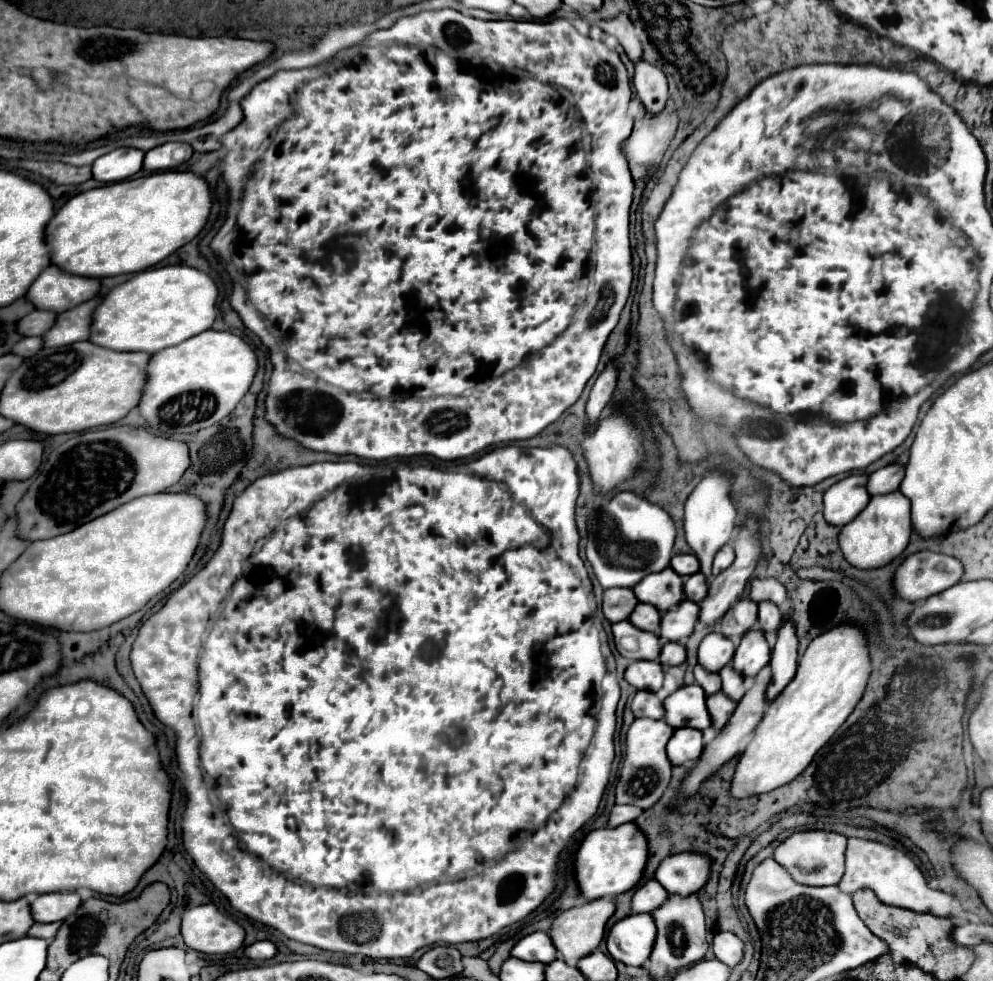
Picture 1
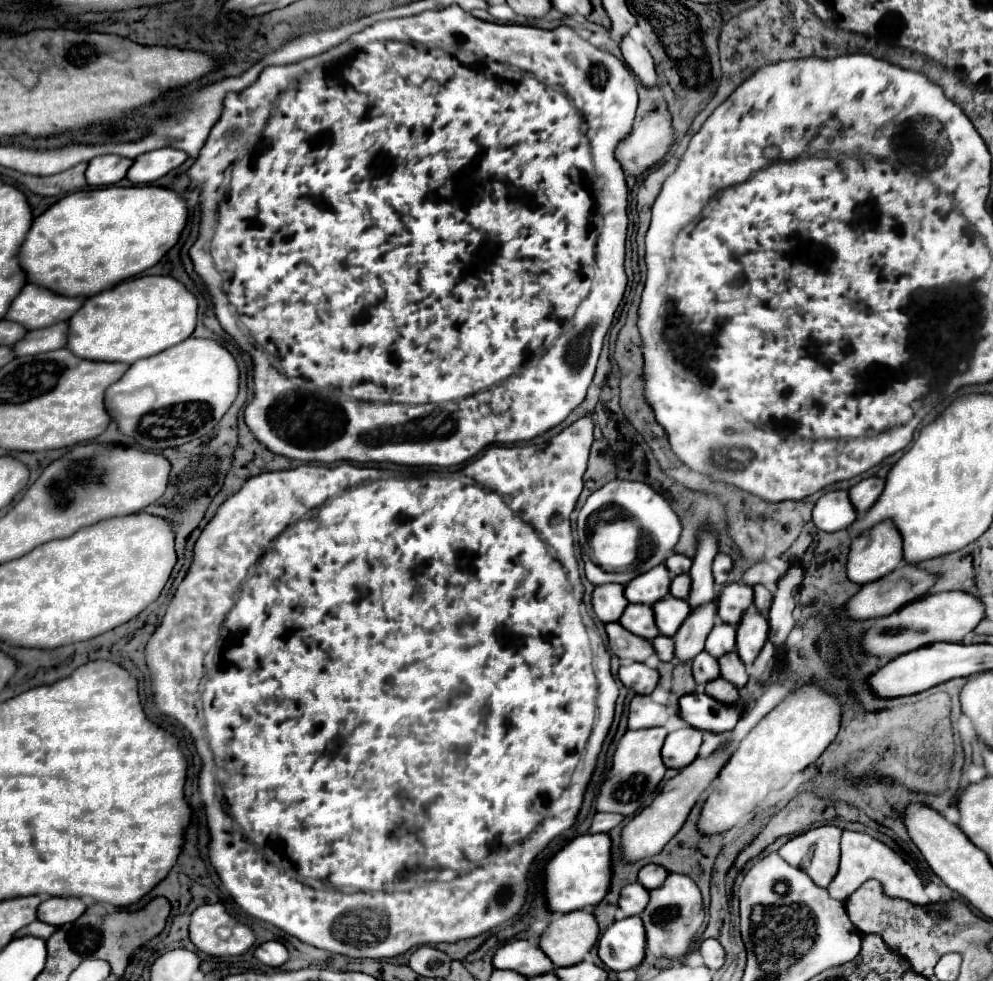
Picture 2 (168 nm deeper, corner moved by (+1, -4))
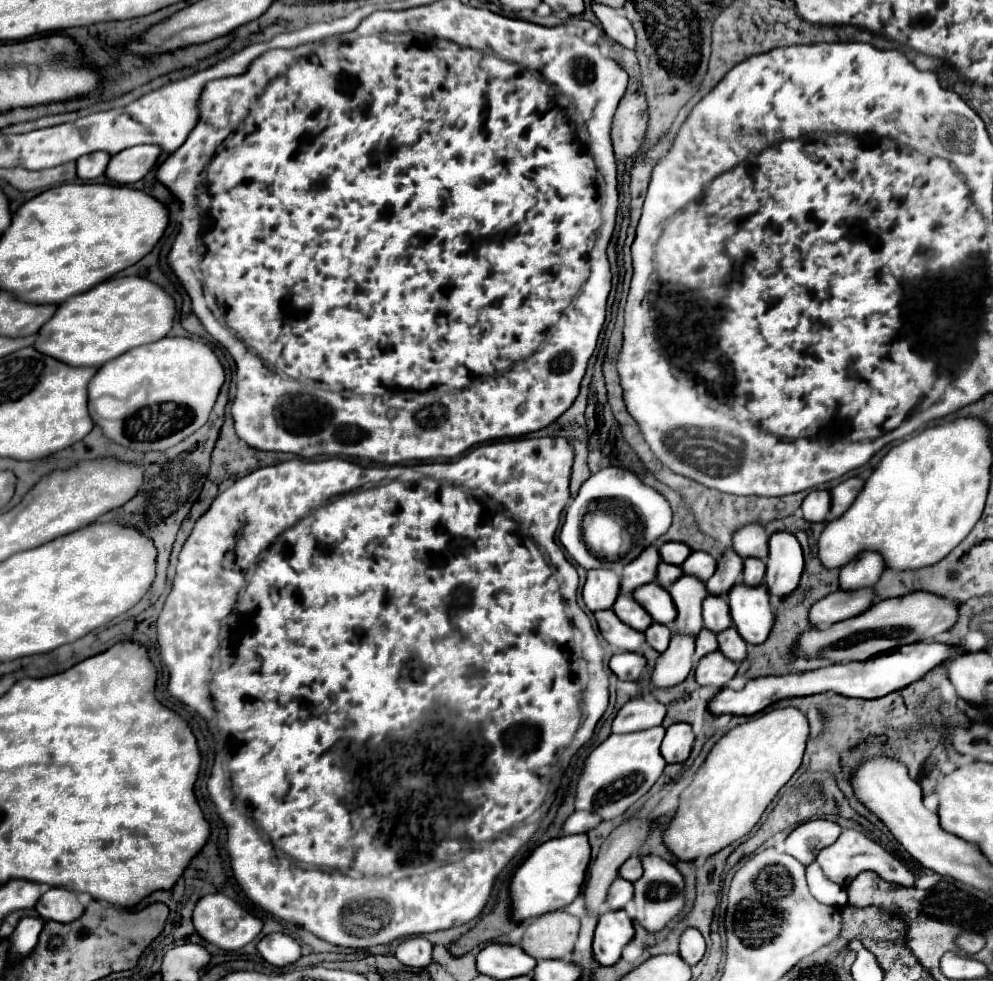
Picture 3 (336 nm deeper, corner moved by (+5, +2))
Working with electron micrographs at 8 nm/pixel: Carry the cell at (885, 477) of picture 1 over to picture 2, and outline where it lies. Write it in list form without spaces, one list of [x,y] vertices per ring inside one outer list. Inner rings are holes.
[[[871,476],[871,478],[865,478],[861,480],[859,484],[855,484],[851,490],[849,490],[849,496],[853,500],[853,506],[857,508],[857,514],[863,516],[881,496],[885,488],[885,478],[879,478],[879,476]]]

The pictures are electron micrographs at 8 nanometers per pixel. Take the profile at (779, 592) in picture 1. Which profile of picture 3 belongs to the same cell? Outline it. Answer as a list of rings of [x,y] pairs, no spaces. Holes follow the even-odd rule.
[[[745,524],[741,528],[737,528],[737,532],[733,534],[733,548],[741,558],[747,556],[755,556],[755,558],[763,558],[765,562],[765,554],[769,550],[767,546],[767,532],[761,524]]]

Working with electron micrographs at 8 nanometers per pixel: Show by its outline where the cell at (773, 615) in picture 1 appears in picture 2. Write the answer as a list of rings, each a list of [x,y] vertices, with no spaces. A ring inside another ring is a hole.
[[[757,586],[753,588],[755,590],[755,600],[753,600],[753,606],[761,612],[761,614],[767,614],[769,612],[769,606],[771,606],[771,592],[765,588],[765,586]]]

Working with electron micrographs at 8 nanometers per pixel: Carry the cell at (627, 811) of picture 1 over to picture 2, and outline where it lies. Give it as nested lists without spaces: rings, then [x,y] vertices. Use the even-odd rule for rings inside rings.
[[[599,812],[595,814],[593,818],[593,824],[591,824],[591,832],[609,832],[613,830],[615,826],[619,826],[623,822],[623,814],[615,814],[615,812]]]

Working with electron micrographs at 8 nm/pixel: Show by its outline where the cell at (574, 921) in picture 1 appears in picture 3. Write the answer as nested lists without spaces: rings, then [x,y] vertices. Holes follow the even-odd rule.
[[[555,910],[527,922],[521,938],[521,948],[535,960],[563,958],[573,952],[573,944],[579,936],[579,918],[565,910]]]

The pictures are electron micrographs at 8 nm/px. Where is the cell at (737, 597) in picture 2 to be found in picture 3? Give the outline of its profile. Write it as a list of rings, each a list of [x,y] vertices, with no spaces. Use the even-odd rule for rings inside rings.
[[[725,550],[723,556],[717,560],[717,570],[715,574],[707,580],[707,590],[709,594],[725,594],[735,586],[741,578],[743,570],[743,558],[735,550]]]

